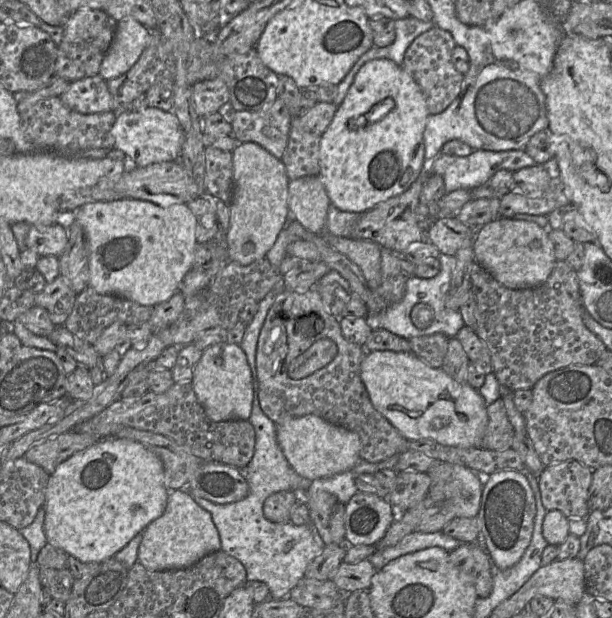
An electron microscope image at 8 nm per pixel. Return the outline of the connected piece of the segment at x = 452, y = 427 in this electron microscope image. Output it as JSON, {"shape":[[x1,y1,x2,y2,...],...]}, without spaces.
{"shape":[[366,352,361,379,374,408,407,440,432,439,455,447,480,447,488,424,487,404,477,389,459,383,412,352]]}

